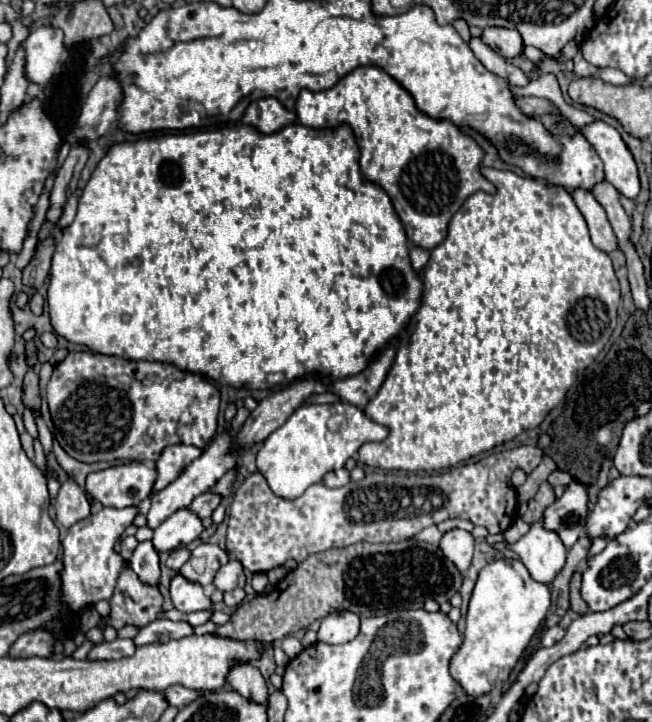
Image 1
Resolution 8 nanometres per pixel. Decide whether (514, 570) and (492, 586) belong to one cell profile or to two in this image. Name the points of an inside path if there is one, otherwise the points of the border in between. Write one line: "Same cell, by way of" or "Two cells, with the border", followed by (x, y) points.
Same cell, by way of (502, 578)

